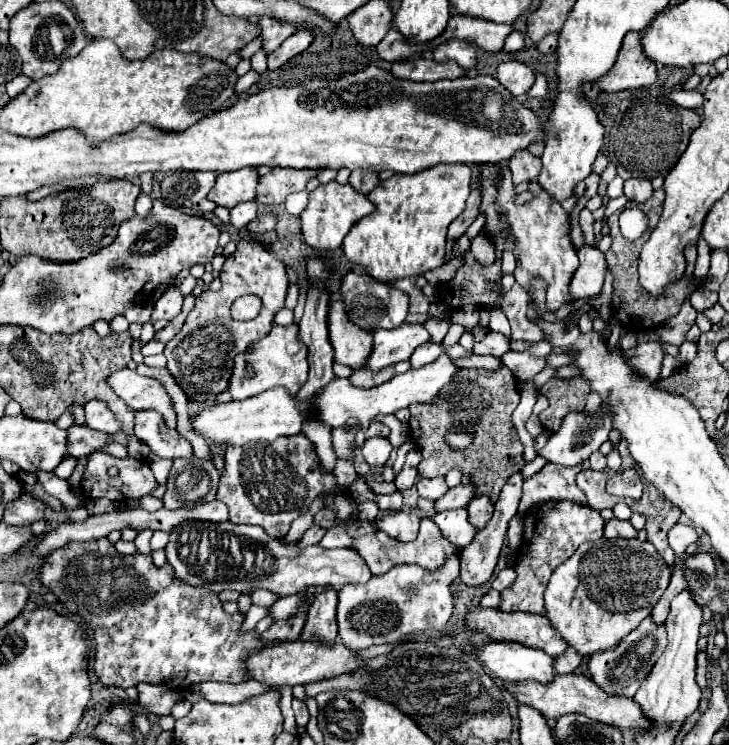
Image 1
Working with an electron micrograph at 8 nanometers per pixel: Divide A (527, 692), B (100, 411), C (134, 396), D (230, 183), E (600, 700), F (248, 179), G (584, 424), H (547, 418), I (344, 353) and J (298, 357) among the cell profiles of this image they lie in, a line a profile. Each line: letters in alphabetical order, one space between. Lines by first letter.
A E
B
C
D F
G
H
I
J

